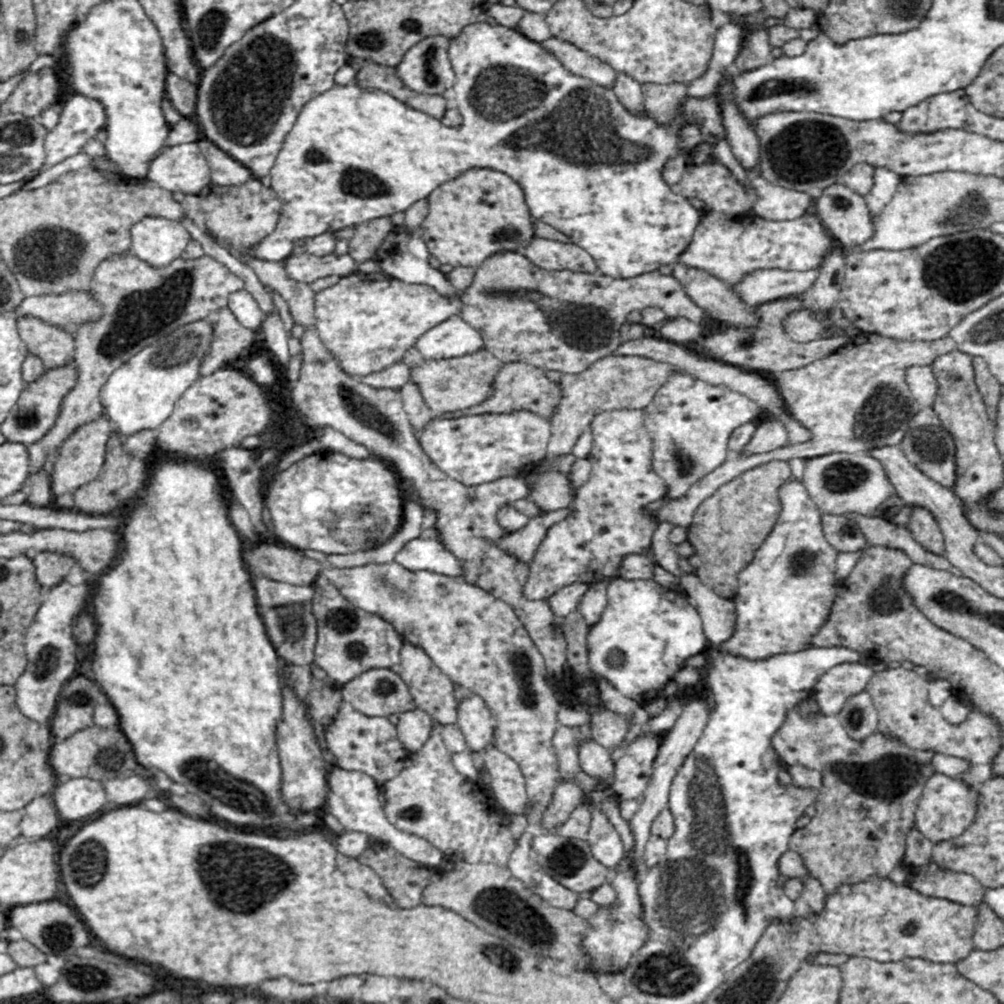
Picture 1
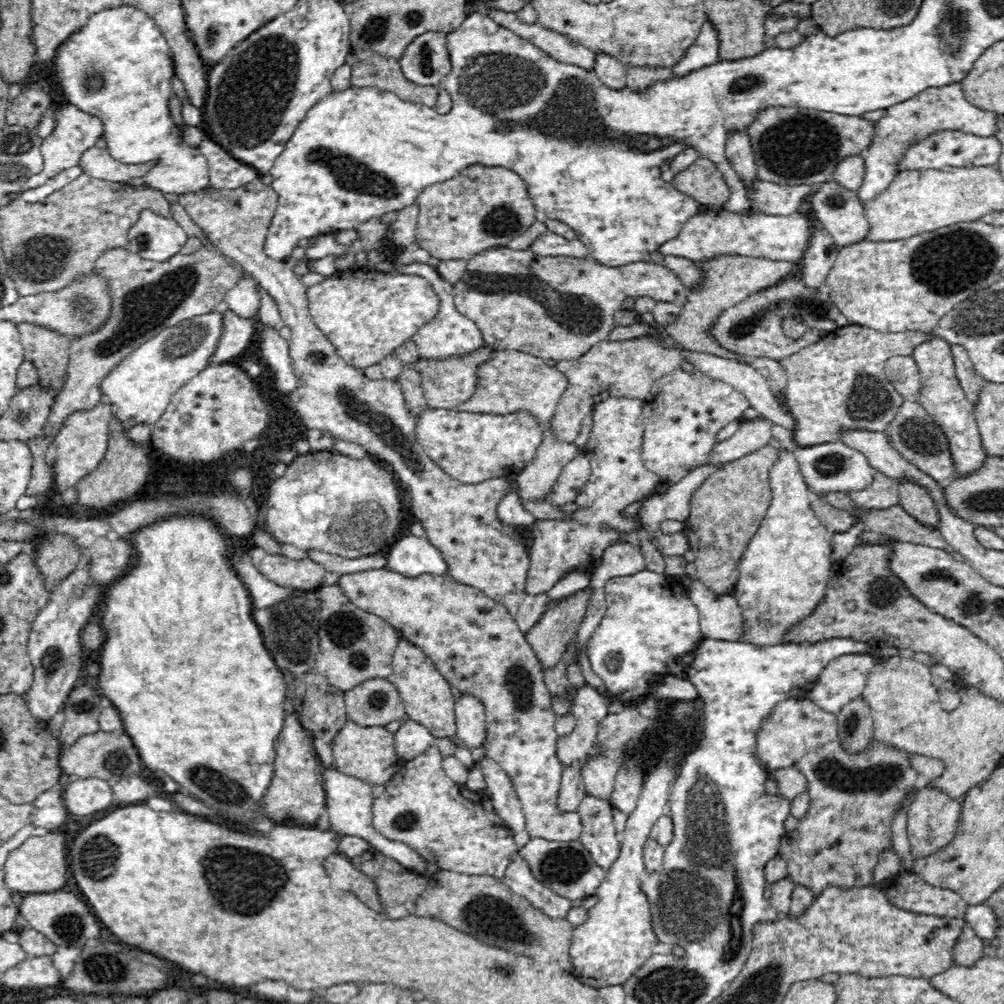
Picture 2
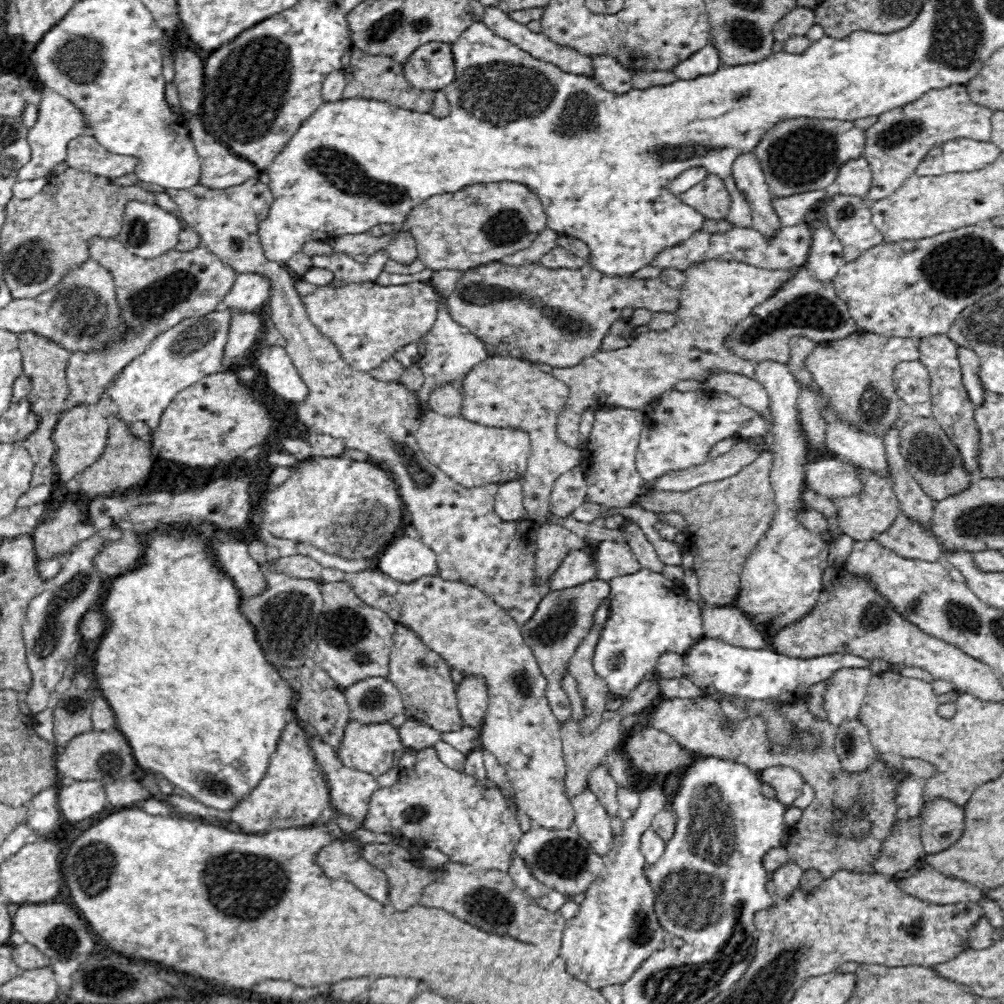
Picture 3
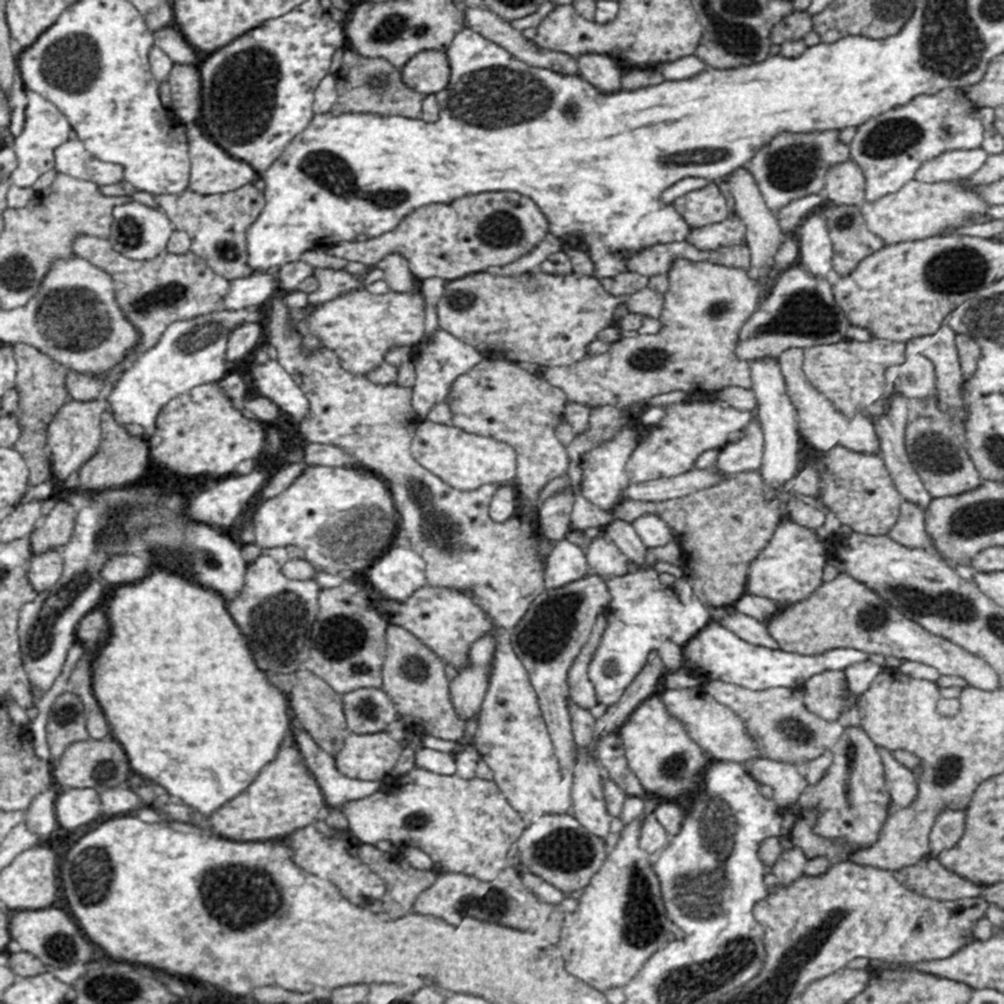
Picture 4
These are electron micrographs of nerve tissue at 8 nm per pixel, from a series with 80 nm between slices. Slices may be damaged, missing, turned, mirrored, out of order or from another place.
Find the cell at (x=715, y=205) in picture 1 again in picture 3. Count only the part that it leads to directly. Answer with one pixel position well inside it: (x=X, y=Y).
(x=711, y=198)

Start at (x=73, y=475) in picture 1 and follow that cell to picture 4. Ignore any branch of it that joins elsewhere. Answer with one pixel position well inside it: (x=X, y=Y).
(x=74, y=436)

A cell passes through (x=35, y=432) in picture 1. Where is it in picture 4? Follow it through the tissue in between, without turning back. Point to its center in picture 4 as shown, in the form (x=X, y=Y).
(x=4, y=433)

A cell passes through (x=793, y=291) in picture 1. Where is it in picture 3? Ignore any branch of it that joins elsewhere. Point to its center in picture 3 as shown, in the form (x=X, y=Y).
(x=717, y=295)

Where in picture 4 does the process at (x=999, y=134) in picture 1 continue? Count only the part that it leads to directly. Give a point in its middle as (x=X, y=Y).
(x=890, y=149)

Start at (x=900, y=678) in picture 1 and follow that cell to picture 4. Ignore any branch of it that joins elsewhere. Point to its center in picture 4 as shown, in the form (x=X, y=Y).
(x=993, y=729)

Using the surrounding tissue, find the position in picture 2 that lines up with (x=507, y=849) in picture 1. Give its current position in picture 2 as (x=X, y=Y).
(x=503, y=857)

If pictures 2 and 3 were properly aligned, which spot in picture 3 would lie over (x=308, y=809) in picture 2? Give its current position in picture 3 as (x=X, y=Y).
(x=311, y=804)

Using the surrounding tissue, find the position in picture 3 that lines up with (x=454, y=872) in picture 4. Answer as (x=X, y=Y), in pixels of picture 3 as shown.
(x=459, y=866)

